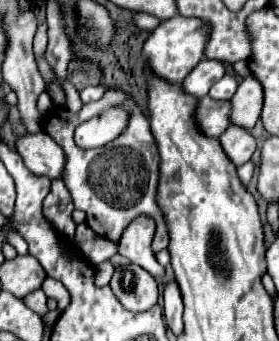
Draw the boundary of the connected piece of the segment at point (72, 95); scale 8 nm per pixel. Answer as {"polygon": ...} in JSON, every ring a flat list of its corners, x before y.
{"polygon":[[66,80,64,82,64,92,66,92,66,106,72,110,72,112,78,112,78,110,82,110,82,100,80,100,80,96,78,96,78,92,76,92,76,88]]}

